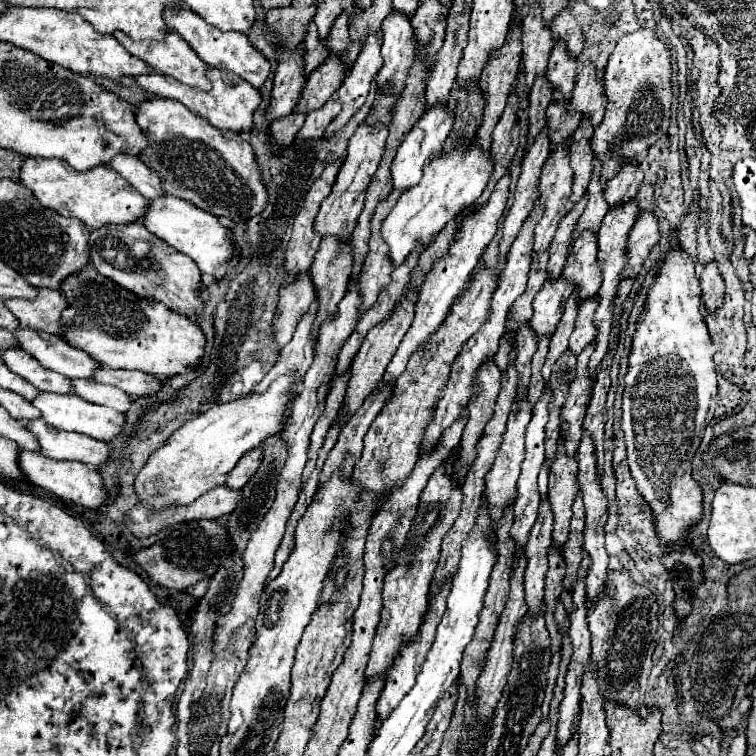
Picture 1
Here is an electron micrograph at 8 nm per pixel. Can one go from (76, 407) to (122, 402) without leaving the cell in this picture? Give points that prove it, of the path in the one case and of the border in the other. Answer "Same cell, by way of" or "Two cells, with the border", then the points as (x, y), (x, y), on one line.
Two cells, with the border (72, 393), (78, 394), (87, 402), (108, 406), (118, 410), (120, 413), (124, 413)

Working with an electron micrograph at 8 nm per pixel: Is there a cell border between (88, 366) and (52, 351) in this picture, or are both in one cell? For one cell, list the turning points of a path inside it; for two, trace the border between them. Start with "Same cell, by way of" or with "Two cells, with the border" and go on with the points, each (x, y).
Same cell, by way of (56, 358)

